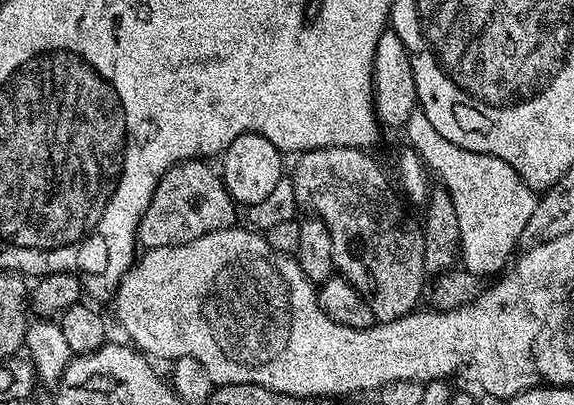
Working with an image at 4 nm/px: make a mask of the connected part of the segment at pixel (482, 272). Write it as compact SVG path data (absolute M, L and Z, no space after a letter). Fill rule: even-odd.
M413 113L411 124L416 125L418 132L428 136L428 146L422 149L423 160L435 176L436 173L440 176L439 184L449 192L450 200L454 203L461 231L463 268L482 279L499 274L517 252L522 231L536 207L537 194L525 181L521 181L518 171L514 171L510 163L502 163L502 159L497 157L484 157L481 153L460 149L433 133L430 119L426 119L424 113Z

